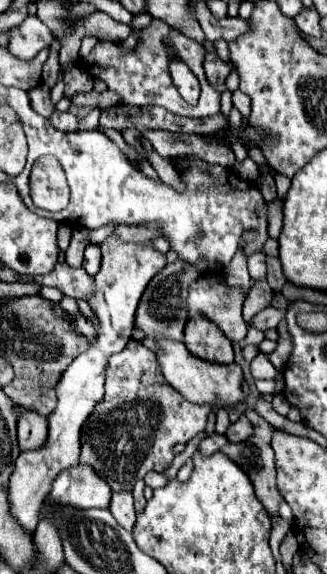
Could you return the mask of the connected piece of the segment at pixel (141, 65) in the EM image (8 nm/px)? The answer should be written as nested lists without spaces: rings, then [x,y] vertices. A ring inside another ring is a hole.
[[[154,19],[148,27],[146,27],[146,45],[136,45],[136,49],[132,53],[122,53],[118,43],[112,41],[100,41],[92,53],[82,59],[82,65],[86,71],[90,71],[92,77],[102,79],[110,91],[118,93],[124,105],[136,105],[136,107],[146,107],[146,105],[160,105],[164,109],[168,109],[174,115],[182,115],[182,117],[212,117],[220,113],[220,93],[208,83],[206,75],[204,75],[204,47],[182,35],[180,31],[168,27],[166,23],[162,23],[160,19]],[[164,37],[170,37],[170,45],[164,43]],[[172,57],[178,57],[180,61],[184,61],[186,65],[190,65],[190,69],[194,71],[194,75],[200,81],[202,93],[196,105],[188,105],[180,93],[176,91],[172,77],[170,77],[170,63]]]

